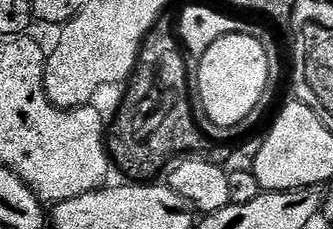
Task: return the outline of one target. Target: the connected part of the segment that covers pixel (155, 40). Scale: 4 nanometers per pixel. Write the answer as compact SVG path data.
M167 17L160 18L140 45L140 58L136 60L136 70L127 84L124 104L117 109L116 120L113 123L111 120L106 131L111 162L115 170L117 167L122 174L132 178L129 180L155 180L152 178L173 161L189 153L203 152L200 150L204 147L204 135L192 116L193 96L192 99L188 96L190 71L187 61L174 23Z

